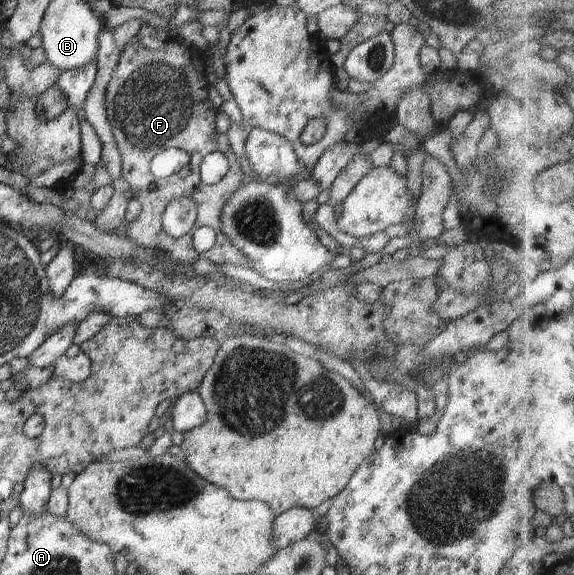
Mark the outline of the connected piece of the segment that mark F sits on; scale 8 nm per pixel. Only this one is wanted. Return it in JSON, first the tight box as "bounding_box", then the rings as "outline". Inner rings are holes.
{"bounding_box":[106,38,251,267],"outline":[[[138,38],[129,42],[123,48],[114,77],[106,89],[106,112],[120,153],[122,177],[129,183],[132,197],[142,205],[142,211],[134,221],[125,221],[123,236],[145,248],[166,252],[179,265],[209,260],[214,264],[233,263],[237,267],[251,267],[251,261],[229,241],[221,227],[223,204],[246,178],[228,137],[215,128],[218,109],[209,100],[211,86],[205,74],[205,65],[201,63],[201,55],[195,45],[182,38],[167,42],[158,50],[146,48]],[[171,148],[186,151],[190,155],[189,163],[176,174],[157,179],[150,170],[151,160]],[[213,151],[222,153],[228,159],[229,171],[219,183],[207,185],[201,181],[199,164]],[[179,196],[195,202],[197,215],[193,228],[209,225],[217,233],[215,245],[209,251],[197,253],[192,246],[191,233],[182,238],[172,238],[162,230],[162,213],[167,204]]]}

